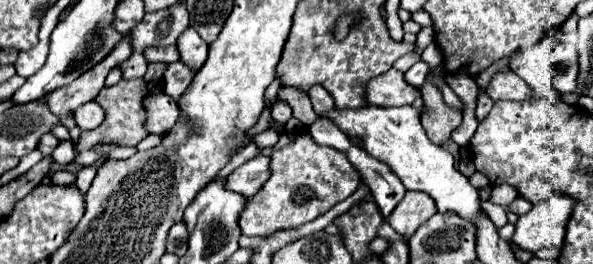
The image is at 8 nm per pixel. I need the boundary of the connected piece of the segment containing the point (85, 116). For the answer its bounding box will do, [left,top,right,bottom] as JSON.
[77,102,105,130]

